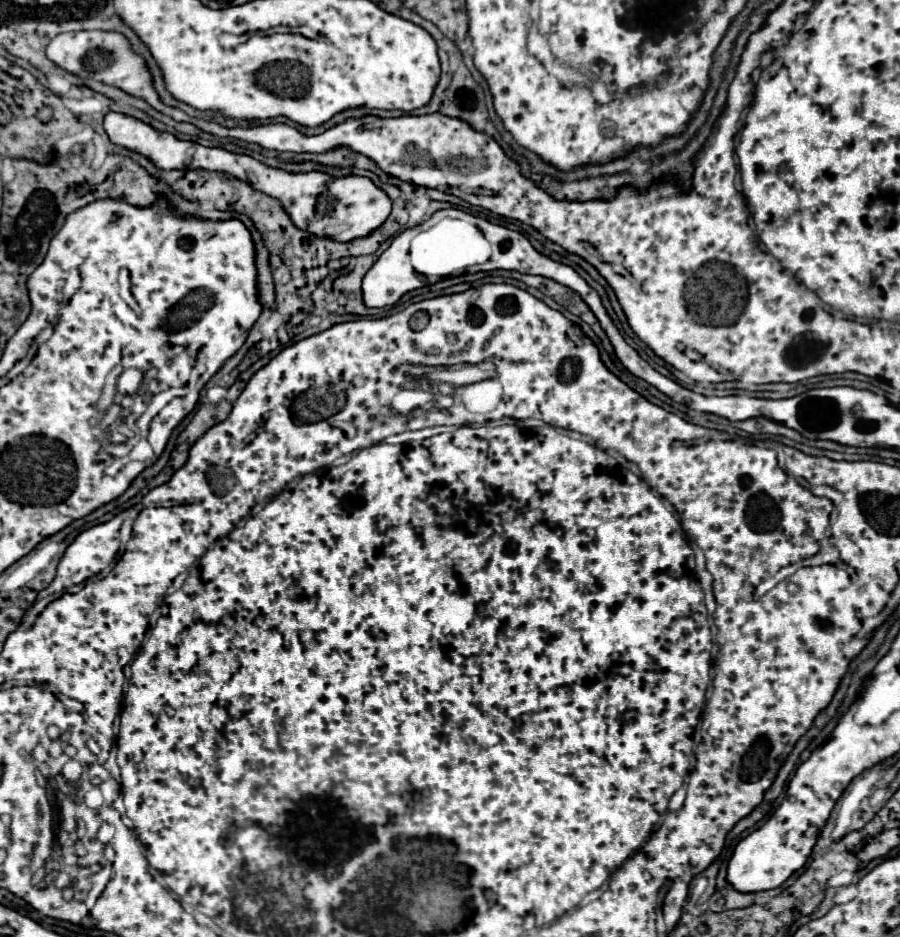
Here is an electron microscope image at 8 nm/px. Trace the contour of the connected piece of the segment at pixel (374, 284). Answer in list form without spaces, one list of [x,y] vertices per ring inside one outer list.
[[[419,226],[415,228],[407,228],[401,234],[397,234],[391,242],[391,246],[377,258],[377,262],[369,268],[369,272],[363,276],[363,284],[361,284],[361,294],[363,294],[363,304],[367,308],[383,308],[383,306],[393,306],[405,292],[421,288],[423,286],[423,276],[419,276],[415,272],[415,268],[411,268],[409,256],[407,256],[407,248],[411,244],[411,240],[421,232]]]

